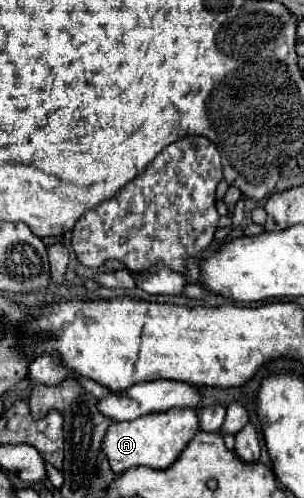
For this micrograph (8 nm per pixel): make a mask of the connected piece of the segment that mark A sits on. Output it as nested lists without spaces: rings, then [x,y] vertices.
[[[171,408],[167,412],[153,412],[149,416],[139,416],[129,422],[115,422],[107,428],[103,436],[103,452],[115,474],[121,474],[133,466],[149,468],[169,468],[173,460],[183,452],[185,444],[197,434],[199,418],[193,408]]]

